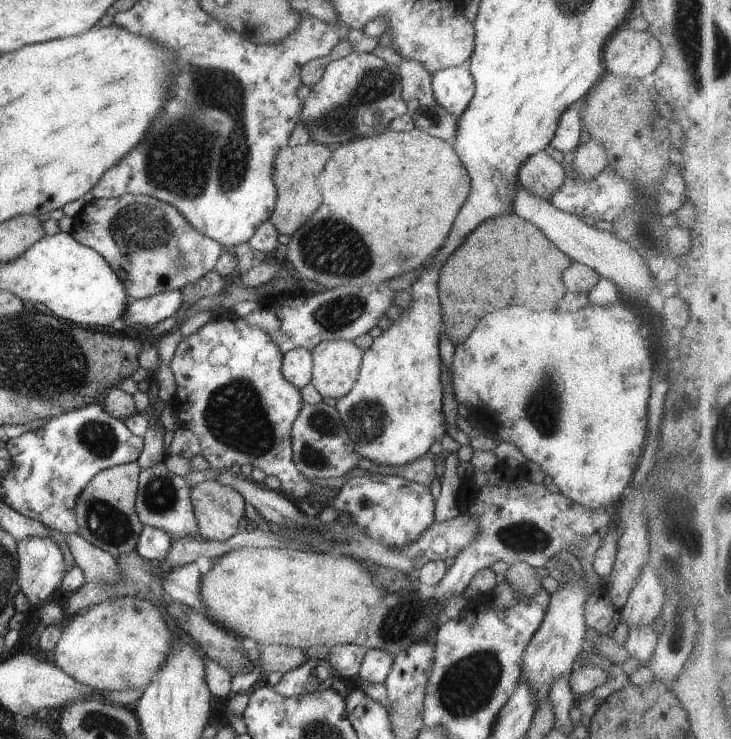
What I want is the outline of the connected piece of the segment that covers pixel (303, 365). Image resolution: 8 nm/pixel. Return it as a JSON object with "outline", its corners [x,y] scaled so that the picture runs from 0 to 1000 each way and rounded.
{"outline":[[[405,470],[390,476],[386,483],[386,509],[397,520],[413,528],[427,514],[428,479],[413,470]]]}

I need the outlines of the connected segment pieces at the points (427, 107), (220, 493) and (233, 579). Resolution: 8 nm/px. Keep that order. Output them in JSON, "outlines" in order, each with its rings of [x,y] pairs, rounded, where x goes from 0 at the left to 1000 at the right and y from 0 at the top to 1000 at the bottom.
{"outlines":[[[[549,78],[544,87],[550,135],[555,139],[558,154],[566,162],[568,173],[609,191],[624,184],[624,160],[609,146],[596,141],[592,129],[591,100],[572,84]]],[[[282,650],[263,659],[261,677],[274,725],[282,732],[308,732],[330,717],[327,706],[335,700],[337,679],[324,663],[298,651]]],[[[334,739],[334,742],[315,744],[313,750],[304,750],[301,755],[291,756],[285,774],[274,779],[274,812],[279,815],[279,823],[285,823],[285,834],[293,838],[298,847],[302,847],[313,857],[323,858],[323,861],[337,865],[341,870],[353,871],[356,880],[364,877],[364,874],[393,874],[421,878],[424,874],[456,876],[460,873],[487,871],[501,881],[506,878],[531,880],[531,882],[540,889],[542,885],[558,880],[564,871],[583,866],[599,847],[606,846],[613,839],[613,834],[605,831],[605,823],[602,823],[602,820],[596,820],[596,817],[591,817],[588,812],[580,812],[580,809],[575,806],[572,793],[573,790],[566,790],[566,796],[558,793],[555,798],[547,798],[547,801],[531,801],[531,798],[520,796],[520,793],[512,788],[509,774],[506,774],[503,769],[498,769],[492,760],[487,760],[487,758],[482,758],[482,755],[472,754],[471,751],[462,754],[393,742],[342,742]]]]}

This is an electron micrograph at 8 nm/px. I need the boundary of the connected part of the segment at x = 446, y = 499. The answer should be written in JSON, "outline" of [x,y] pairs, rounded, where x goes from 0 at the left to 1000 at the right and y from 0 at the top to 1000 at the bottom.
{"outline":[[[625,612],[609,616],[609,639],[602,647],[603,668],[594,686],[594,704],[613,705],[628,696],[631,647],[627,645],[625,633],[629,628]]]}

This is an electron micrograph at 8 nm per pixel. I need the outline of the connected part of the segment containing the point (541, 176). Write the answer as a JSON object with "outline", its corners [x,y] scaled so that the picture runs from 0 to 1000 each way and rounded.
{"outline":[[[741,203],[711,225],[707,246],[731,265],[751,272],[752,265],[772,249],[774,241],[772,226],[770,219],[761,219],[746,203]]]}

